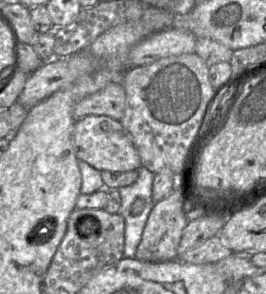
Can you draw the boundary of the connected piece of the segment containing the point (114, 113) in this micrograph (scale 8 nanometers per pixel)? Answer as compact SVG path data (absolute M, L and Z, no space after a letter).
M115 79L103 89L79 101L74 107L73 117L77 121L88 115L106 115L120 121L125 107L125 88L120 79Z

